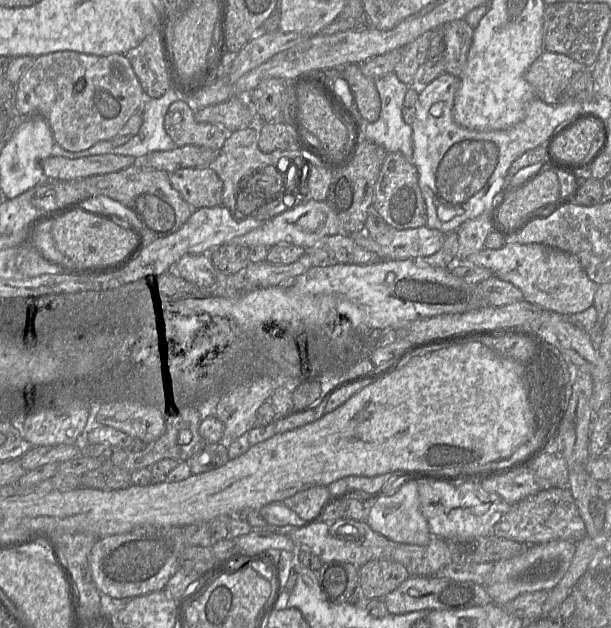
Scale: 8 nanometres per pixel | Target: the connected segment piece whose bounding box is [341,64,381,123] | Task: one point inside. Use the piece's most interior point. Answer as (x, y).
(367, 100)

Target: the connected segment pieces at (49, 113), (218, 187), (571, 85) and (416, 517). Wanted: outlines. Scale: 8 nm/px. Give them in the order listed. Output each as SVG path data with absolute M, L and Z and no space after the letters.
M60 51L36 57L33 65L19 80L12 99L13 110L25 117L39 116L48 123L54 141L64 150L80 152L99 141L110 141L146 101L147 95L124 54L99 56Z
M185 168L170 174L170 183L193 208L221 205L223 183L211 168Z
M544 51L526 70L525 79L537 99L557 105L590 94L590 69L568 56Z
M416 479L407 481L393 494L382 496L367 504L366 523L374 532L399 543L424 546L435 537L420 510Z

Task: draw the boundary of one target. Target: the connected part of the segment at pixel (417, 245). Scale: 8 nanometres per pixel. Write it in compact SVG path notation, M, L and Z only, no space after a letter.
M426 225L419 228L396 229L383 236L371 238L363 230L352 235L358 245L375 253L379 260L423 258L438 252L446 234Z

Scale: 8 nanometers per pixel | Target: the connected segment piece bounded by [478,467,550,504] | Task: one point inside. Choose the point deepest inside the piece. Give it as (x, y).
(512, 487)

